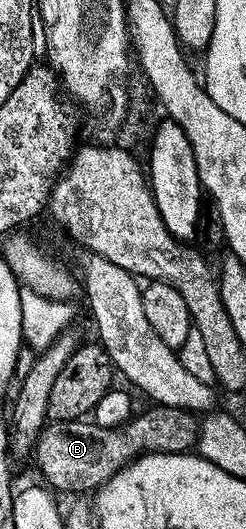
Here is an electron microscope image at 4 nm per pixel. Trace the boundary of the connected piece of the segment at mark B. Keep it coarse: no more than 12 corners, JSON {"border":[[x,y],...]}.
{"border":[[157,404],[115,427],[45,424],[53,490],[100,488],[145,453],[196,449],[191,412]]}

